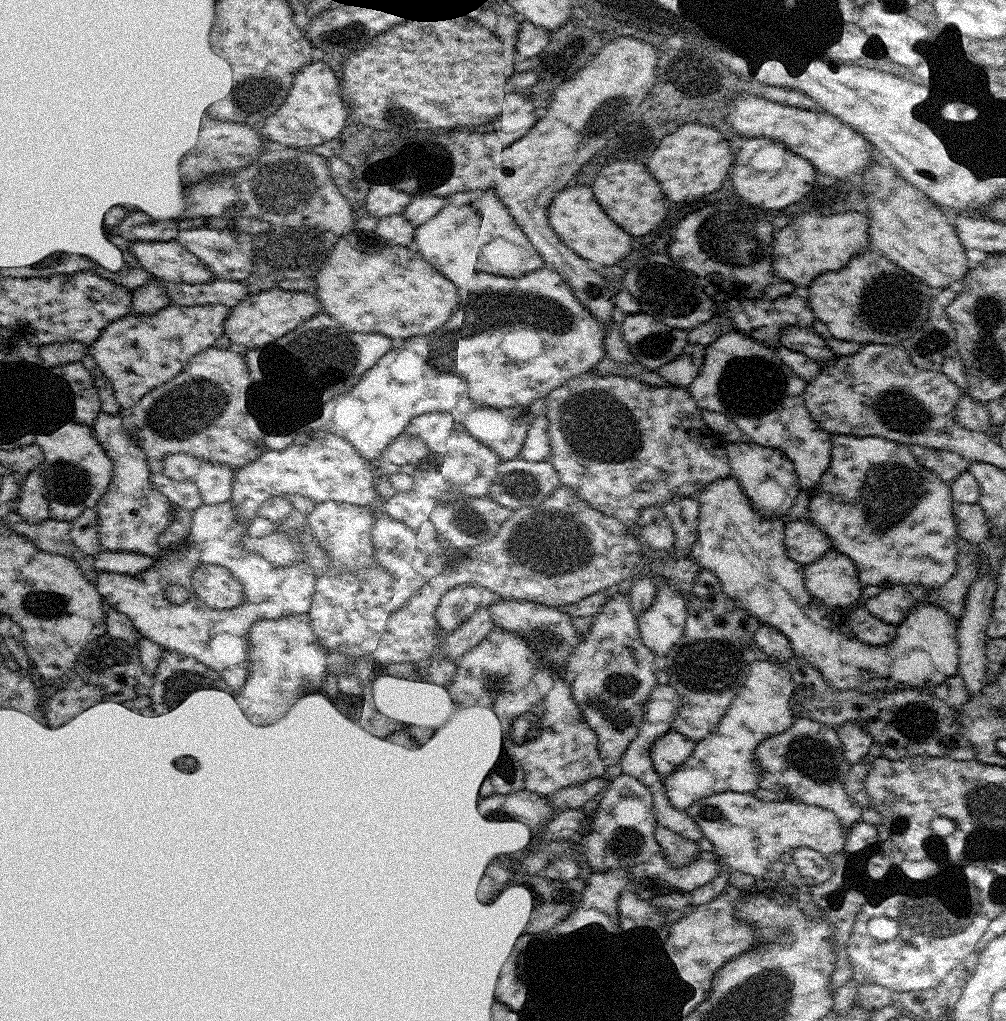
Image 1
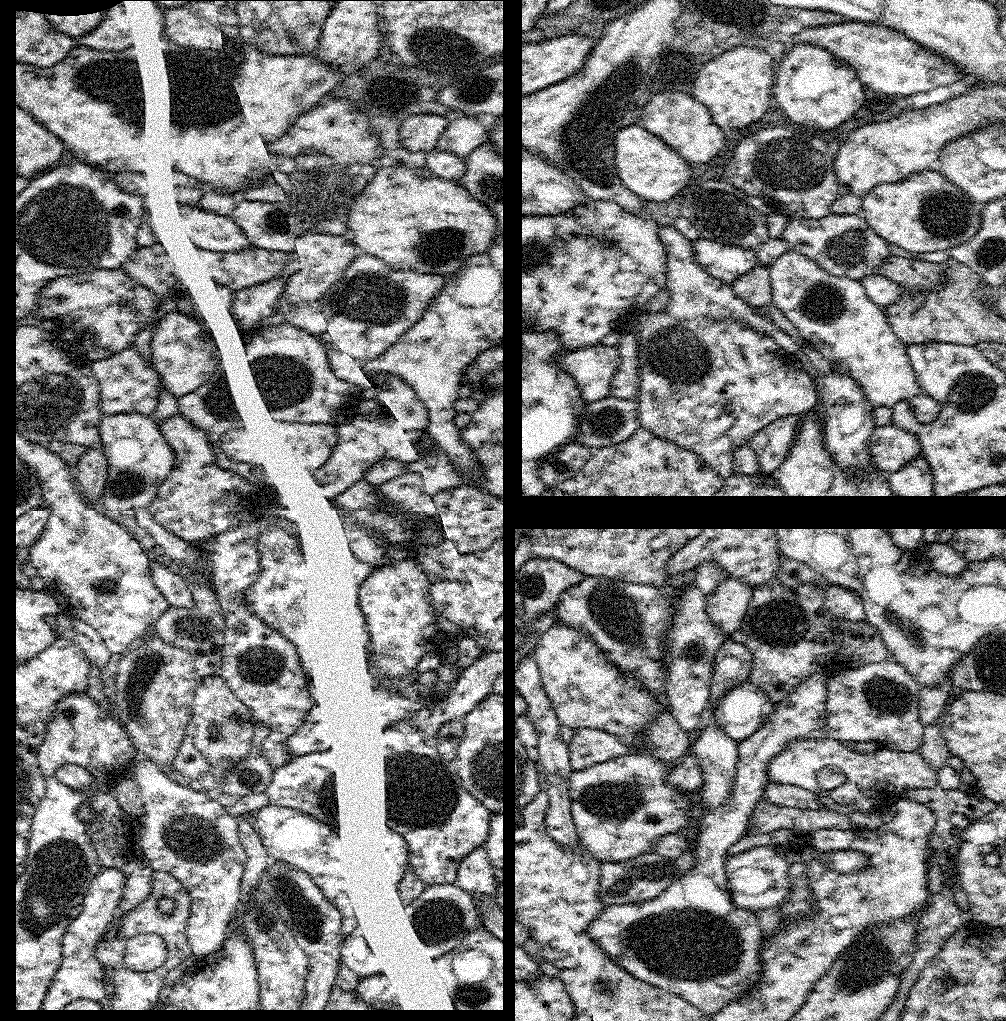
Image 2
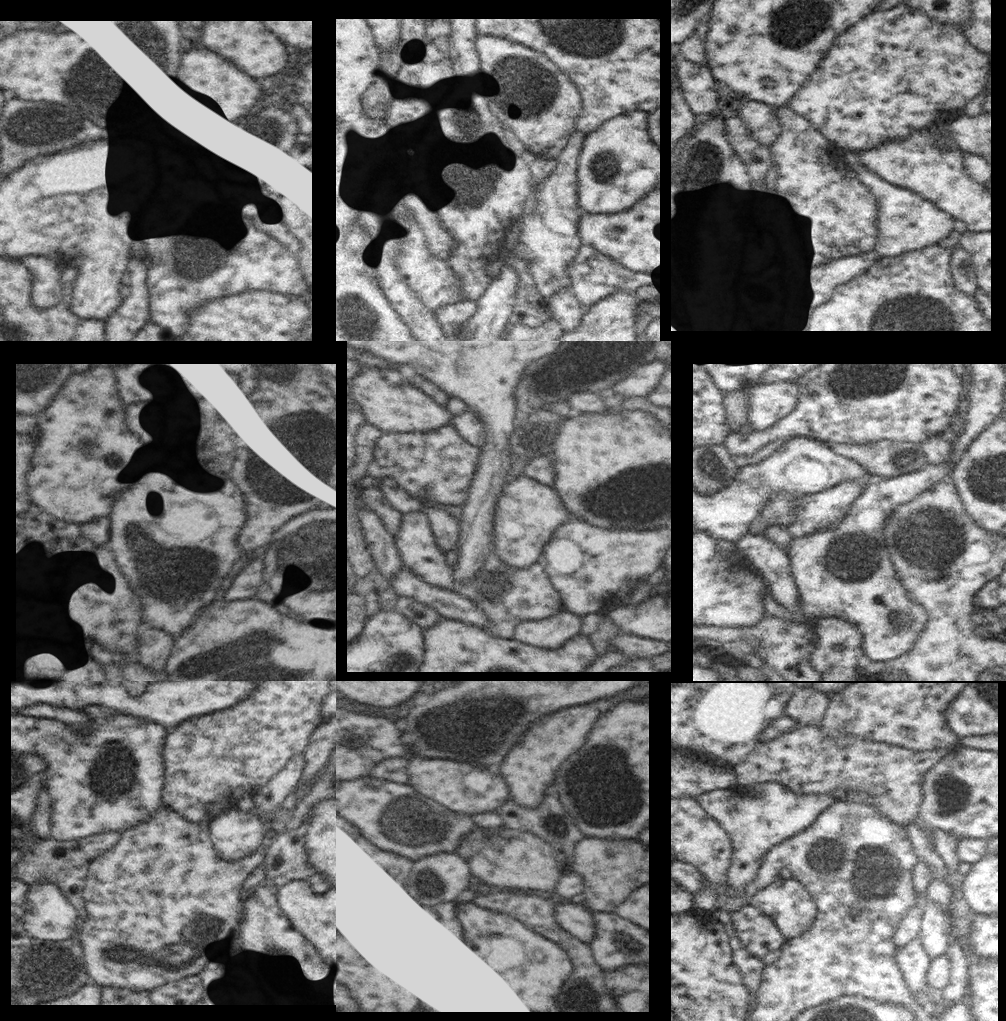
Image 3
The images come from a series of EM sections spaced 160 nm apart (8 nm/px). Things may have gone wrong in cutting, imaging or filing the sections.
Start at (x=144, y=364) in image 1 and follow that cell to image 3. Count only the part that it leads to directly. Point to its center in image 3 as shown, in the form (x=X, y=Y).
(x=417, y=544)

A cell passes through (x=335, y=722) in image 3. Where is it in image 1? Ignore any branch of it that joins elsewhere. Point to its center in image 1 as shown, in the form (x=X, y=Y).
(x=1005, y=817)

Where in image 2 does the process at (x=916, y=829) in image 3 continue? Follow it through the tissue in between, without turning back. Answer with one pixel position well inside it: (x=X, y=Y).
(x=732, y=666)

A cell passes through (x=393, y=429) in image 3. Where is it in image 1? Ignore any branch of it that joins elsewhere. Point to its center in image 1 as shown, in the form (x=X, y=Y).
(x=173, y=262)

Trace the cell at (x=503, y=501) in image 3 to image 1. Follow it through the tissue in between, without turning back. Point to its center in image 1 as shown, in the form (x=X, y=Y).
(x=262, y=319)

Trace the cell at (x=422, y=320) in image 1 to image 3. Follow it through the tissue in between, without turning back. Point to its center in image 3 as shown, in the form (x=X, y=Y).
(x=624, y=470)

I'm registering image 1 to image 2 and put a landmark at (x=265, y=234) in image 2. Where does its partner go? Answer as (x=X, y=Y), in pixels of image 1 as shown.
(x=200, y=260)

